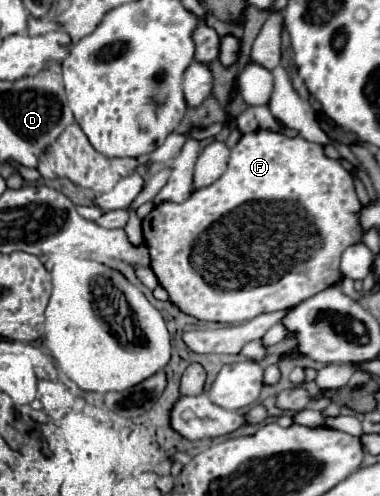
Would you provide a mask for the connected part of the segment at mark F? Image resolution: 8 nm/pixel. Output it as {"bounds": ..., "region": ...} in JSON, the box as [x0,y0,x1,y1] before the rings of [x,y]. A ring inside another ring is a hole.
{"bounds":[142,130,362,324],"region":[[[256,130],[256,132],[248,132],[244,134],[238,144],[232,148],[230,152],[230,162],[228,162],[228,170],[224,172],[224,176],[206,186],[206,188],[198,188],[190,194],[190,198],[182,204],[174,204],[174,202],[162,202],[158,204],[144,220],[142,220],[142,232],[144,232],[144,242],[148,246],[148,254],[150,254],[150,268],[156,274],[160,286],[164,286],[164,290],[170,296],[170,302],[184,314],[194,316],[198,320],[204,322],[220,322],[220,324],[236,324],[236,322],[246,322],[256,318],[258,314],[264,312],[276,312],[276,310],[286,310],[292,308],[300,302],[304,302],[306,298],[326,290],[328,286],[332,286],[338,278],[340,278],[340,256],[342,252],[356,244],[358,240],[362,240],[362,230],[358,224],[358,210],[360,210],[360,200],[354,192],[354,184],[352,184],[352,176],[346,168],[342,168],[342,164],[338,160],[332,160],[324,154],[324,148],[320,144],[312,144],[308,140],[304,140],[302,136],[286,136],[282,132],[270,132],[270,130]]]}

